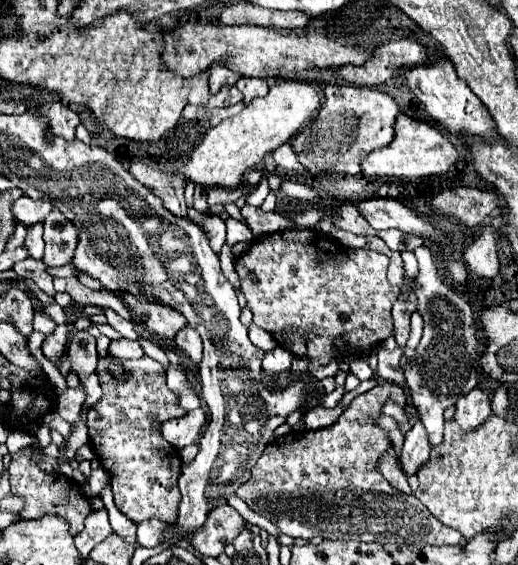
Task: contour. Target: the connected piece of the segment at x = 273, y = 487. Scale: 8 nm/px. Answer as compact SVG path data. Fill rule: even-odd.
M380 382L372 390L356 396L352 404L342 412L342 416L328 428L322 430L306 430L296 434L286 434L272 444L266 446L262 456L252 468L252 476L246 484L240 484L236 494L256 512L272 520L284 534L292 538L312 540L314 536L330 538L330 540L356 540L356 542L380 542L380 544L458 544L464 546L466 538L458 534L454 528L444 526L438 518L434 518L428 508L418 502L416 496L406 496L400 490L394 490L386 478L378 472L380 456L390 448L390 436L378 424L382 416L382 408L386 400L396 402L406 410L408 396L404 388L392 382Z

